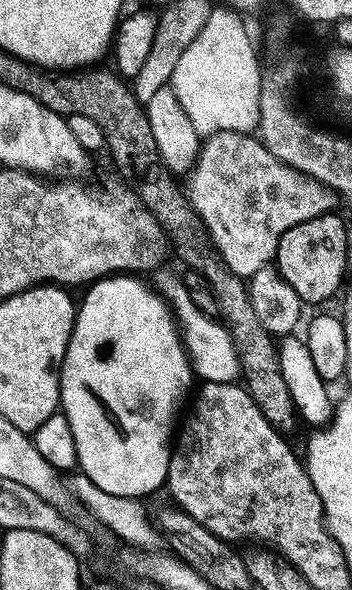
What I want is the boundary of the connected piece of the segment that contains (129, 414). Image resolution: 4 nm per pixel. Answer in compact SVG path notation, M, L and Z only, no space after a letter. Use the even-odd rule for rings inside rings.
M115 274L109 277L102 277L101 280L93 282L87 287L83 300L79 301L74 318L74 329L68 342L66 357L62 363L62 398L60 401L60 412L66 416L68 426L71 427L72 438L75 439L75 450L78 455L77 467L81 475L87 476L101 490L108 494L146 498L149 492L161 489L166 483L168 466L170 465L170 454L172 451L172 437L176 432L174 419L178 416L178 407L190 388L192 373L190 361L187 360L186 349L181 340L179 328L173 316L170 306L162 308L166 302L149 284L144 284L132 274Z

